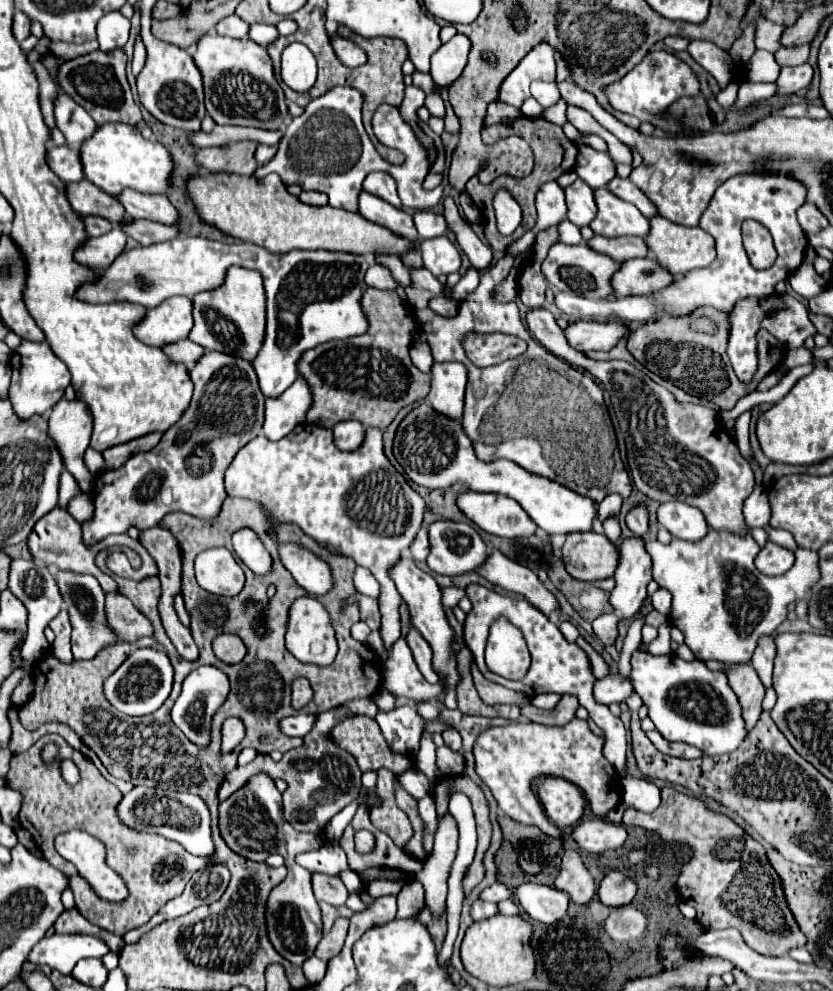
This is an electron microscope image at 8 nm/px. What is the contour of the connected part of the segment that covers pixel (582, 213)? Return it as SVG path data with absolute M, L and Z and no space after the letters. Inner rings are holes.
M576 180L566 188L566 204L568 204L568 220L578 226L588 226L596 216L594 190L586 186L582 180Z

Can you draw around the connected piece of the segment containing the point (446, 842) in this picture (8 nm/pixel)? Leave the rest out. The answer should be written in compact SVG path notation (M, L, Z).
M446 814L446 818L438 818L438 832L434 840L434 852L424 862L424 870L414 878L424 886L424 904L432 912L432 916L442 916L446 910L446 880L456 858L458 850L458 828L456 820Z

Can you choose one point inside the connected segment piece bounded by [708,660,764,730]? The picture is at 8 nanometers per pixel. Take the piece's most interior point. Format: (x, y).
(742, 677)

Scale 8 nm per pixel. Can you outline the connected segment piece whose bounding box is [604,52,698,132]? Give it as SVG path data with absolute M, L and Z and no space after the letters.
M656 52L656 54L660 54L660 56L652 54L652 56L644 58L644 62L640 62L634 70L630 70L624 78L606 86L604 94L610 102L610 106L616 108L618 112L632 114L632 116L640 118L642 122L650 122L658 128L676 132L676 130L682 130L682 126L670 126L670 122L658 122L658 118L654 118L654 114L662 114L662 110L666 110L666 106L670 106L672 102L676 102L682 96L696 96L698 80L696 80L694 72L690 70L690 66L684 64L682 60L678 60L676 56L666 54L666 52Z

